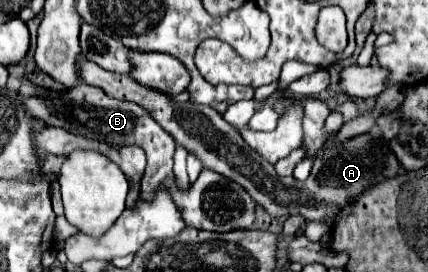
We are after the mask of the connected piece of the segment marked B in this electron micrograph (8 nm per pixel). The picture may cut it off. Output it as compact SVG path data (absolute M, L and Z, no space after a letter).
M22 81L20 85L20 99L24 101L28 113L34 119L40 119L54 127L64 127L66 131L72 131L76 135L84 135L90 139L100 139L112 145L138 145L144 149L148 165L146 165L146 177L142 181L142 195L150 197L154 189L162 181L172 181L172 155L176 149L176 143L172 135L168 135L152 115L148 115L144 109L140 109L136 103L120 101L110 95L106 95L100 87L78 83L72 89L66 91L50 91L32 85L30 81Z

